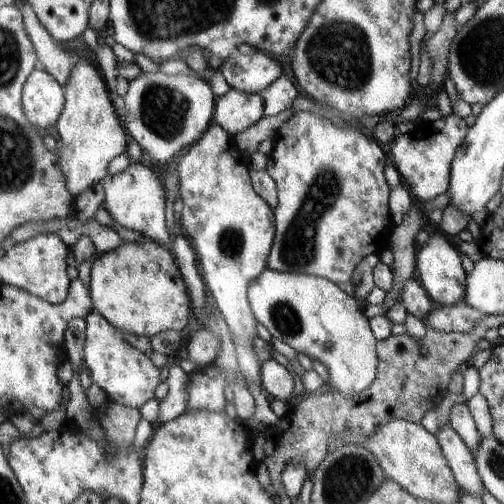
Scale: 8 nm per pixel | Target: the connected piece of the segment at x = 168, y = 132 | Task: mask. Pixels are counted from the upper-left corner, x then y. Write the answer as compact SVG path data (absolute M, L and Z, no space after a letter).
M140 73L128 85L125 104L126 126L132 134L132 138L138 142L141 150L146 150L156 162L168 163L174 156L181 155L192 146L208 130L213 122L215 95L206 80L192 73L178 73L167 75L166 73Z

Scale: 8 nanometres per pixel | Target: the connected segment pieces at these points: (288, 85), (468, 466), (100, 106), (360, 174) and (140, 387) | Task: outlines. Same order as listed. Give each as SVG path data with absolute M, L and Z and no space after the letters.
M286 76L278 77L268 88L262 89L260 95L265 102L264 117L275 117L290 108L299 96L299 88L294 86Z
M449 423L438 428L433 434L442 449L454 478L462 492L481 498L484 486L477 471L475 458L458 433Z
M82 58L80 62L74 62L69 81L63 89L65 103L55 124L60 139L54 152L66 188L76 200L86 188L101 183L108 176L108 164L115 156L126 154L128 136L114 111L106 81L90 60Z
M299 111L292 115L274 135L275 143L270 156L267 158L265 171L274 179L277 186L277 205L273 210L275 237L270 249L267 267L283 273L300 273L303 275L314 275L333 282L351 297L355 296L353 283L353 272L358 263L369 254L380 254L389 246L389 236L394 229L394 223L389 215L388 196L390 189L384 178L384 166L386 166L386 154L378 145L377 140L365 133L360 127L340 127L330 119L308 111Z
M92 312L86 318L86 342L84 349L84 362L88 365L90 370L91 380L98 388L102 388L106 393L107 400L115 402L116 404L138 409L155 398L156 387L161 383L160 368L152 363L152 359L132 346L123 337L124 332L112 326L100 313Z

